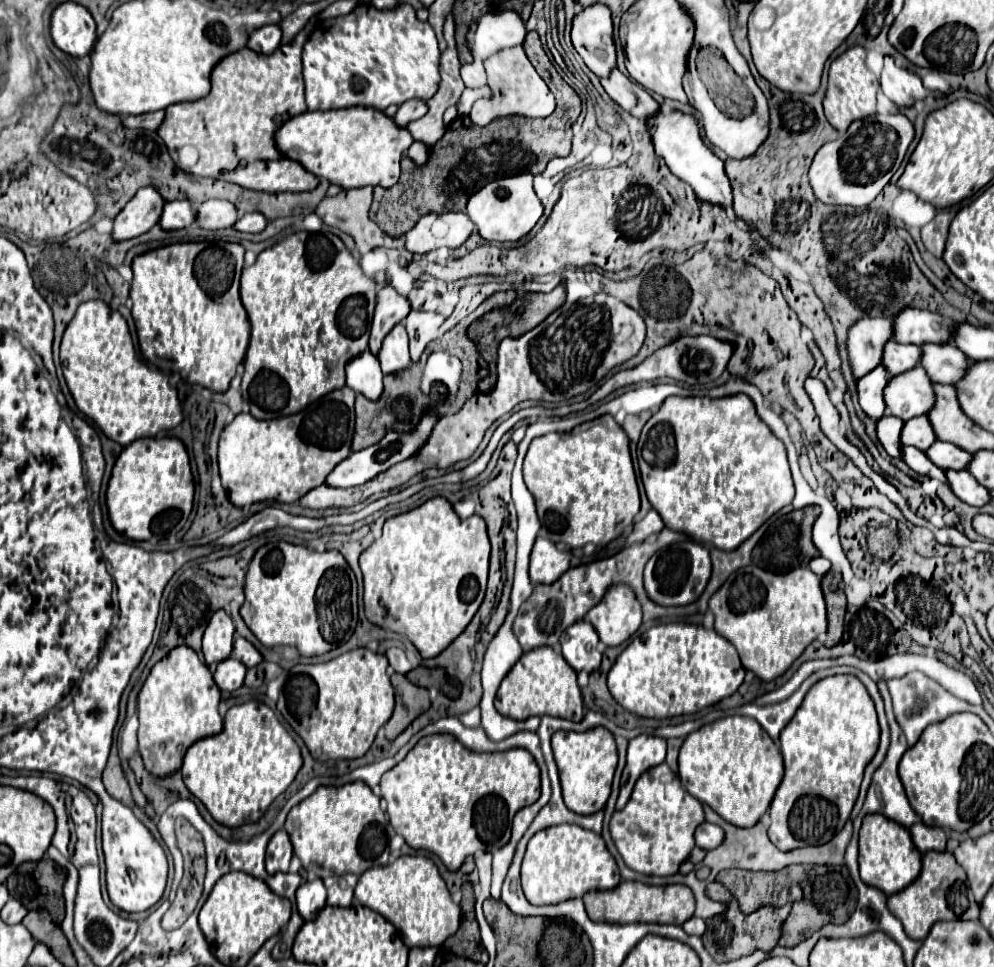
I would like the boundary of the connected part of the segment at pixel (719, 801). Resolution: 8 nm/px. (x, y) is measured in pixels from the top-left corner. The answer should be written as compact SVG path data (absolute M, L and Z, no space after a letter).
M722 717L700 727L684 739L678 755L682 785L700 803L712 807L726 823L752 827L768 811L782 781L784 765L780 749L752 717Z

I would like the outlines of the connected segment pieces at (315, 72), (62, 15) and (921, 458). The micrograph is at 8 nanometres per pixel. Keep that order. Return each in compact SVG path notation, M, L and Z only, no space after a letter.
M400 3L396 9L378 11L372 5L358 5L348 15L320 21L304 43L302 63L304 63L304 83L306 83L306 105L310 111L322 109L342 109L342 107L372 107L386 109L388 105L402 105L410 99L430 99L440 83L440 49L434 29L430 23L422 23L416 17L416 11Z
M66 1L50 17L50 35L58 49L74 57L90 55L96 43L96 23L86 7Z
M902 445L902 451L900 451L900 453L902 453L900 459L902 459L912 471L916 471L916 473L920 473L920 475L934 477L934 479L946 483L944 471L942 471L940 467L936 467L920 449L912 449L912 447L908 447L908 445Z

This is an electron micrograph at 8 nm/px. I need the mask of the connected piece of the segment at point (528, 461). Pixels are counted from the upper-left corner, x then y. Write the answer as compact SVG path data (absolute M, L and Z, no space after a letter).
M610 415L582 423L568 433L548 433L534 439L524 459L524 483L536 499L542 533L552 543L562 543L570 549L584 547L586 543L594 543L596 547L608 545L620 537L624 527L633 525L634 517L640 511L640 493L628 449L628 437Z

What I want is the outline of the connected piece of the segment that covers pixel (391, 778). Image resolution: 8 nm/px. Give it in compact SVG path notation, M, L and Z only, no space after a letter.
M428 735L414 745L404 761L384 773L380 787L392 829L402 835L412 849L432 851L442 859L448 871L458 871L464 859L476 851L496 851L508 843L514 813L540 797L540 769L534 757L520 747L504 753L474 753L450 735Z

